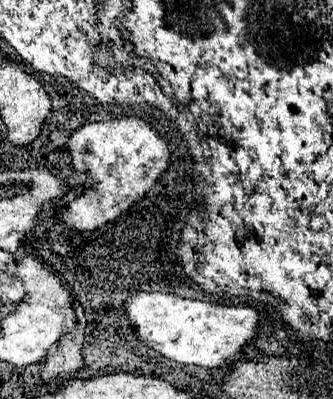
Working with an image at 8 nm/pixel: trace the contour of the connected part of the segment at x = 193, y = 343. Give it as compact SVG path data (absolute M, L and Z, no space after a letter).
M135 292L123 304L127 320L147 348L179 364L217 368L233 358L257 332L257 310L249 306L221 306L185 300L165 292Z

